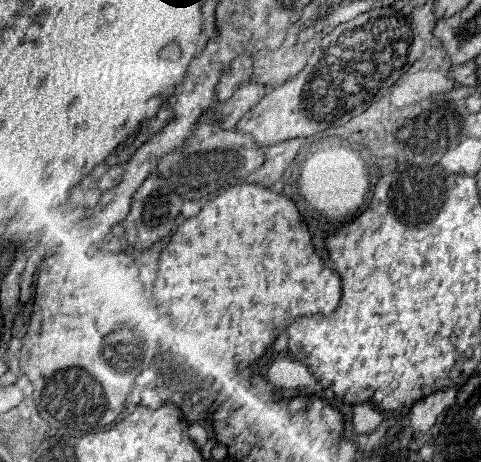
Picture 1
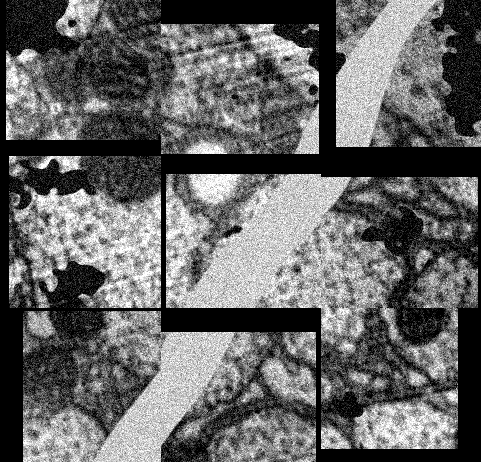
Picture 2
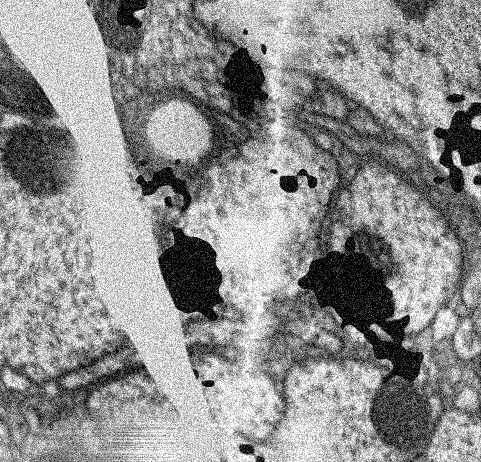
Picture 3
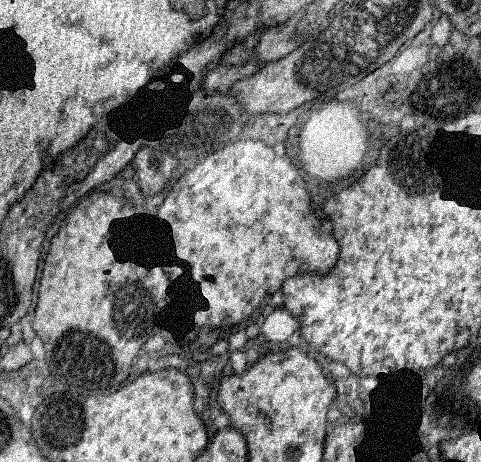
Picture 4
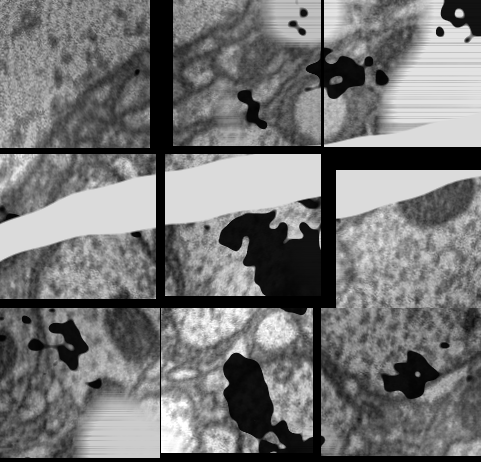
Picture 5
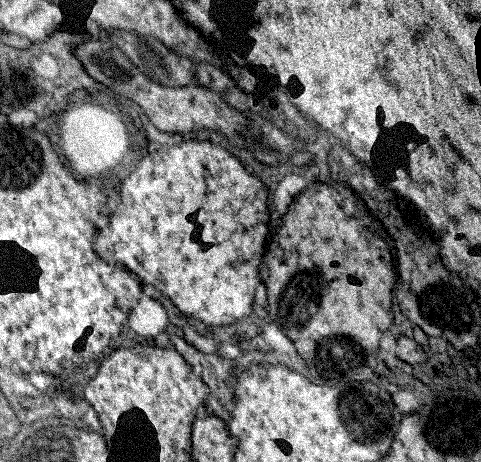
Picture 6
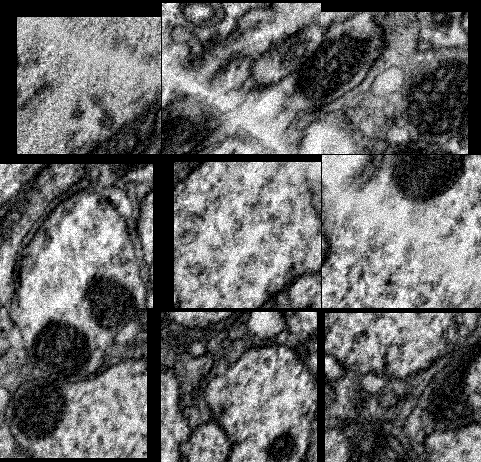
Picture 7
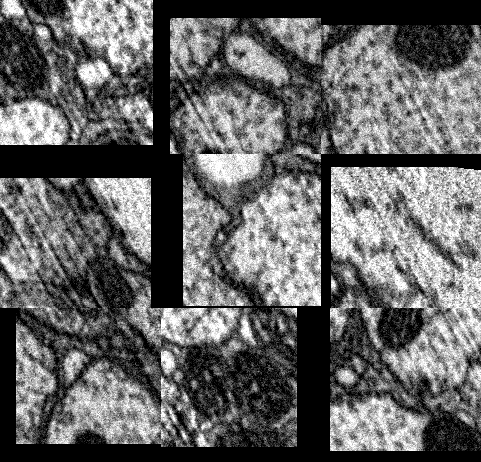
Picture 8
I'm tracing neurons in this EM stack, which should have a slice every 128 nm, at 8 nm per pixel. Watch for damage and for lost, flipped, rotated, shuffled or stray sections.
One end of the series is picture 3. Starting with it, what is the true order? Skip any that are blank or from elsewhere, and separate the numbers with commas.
3, 2, 8, 5, 6, 7, 4, 1

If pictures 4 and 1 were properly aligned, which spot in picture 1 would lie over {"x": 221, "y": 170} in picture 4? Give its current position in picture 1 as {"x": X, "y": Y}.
{"x": 216, "y": 215}

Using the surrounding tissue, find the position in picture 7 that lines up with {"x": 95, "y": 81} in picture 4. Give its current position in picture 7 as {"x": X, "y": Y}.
{"x": 105, "y": 92}

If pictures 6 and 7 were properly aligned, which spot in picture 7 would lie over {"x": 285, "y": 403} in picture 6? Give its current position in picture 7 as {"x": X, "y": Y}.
{"x": 115, "y": 395}

